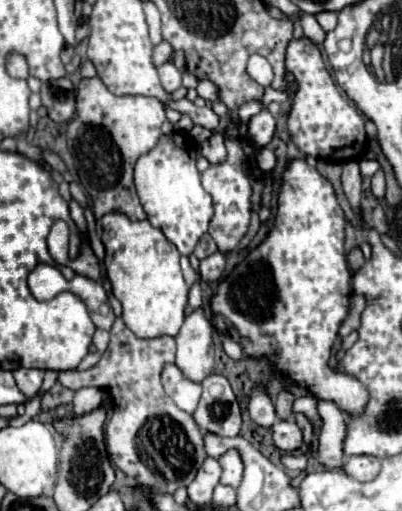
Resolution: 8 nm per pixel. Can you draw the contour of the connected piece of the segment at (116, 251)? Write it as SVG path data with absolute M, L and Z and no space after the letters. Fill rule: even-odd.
M113 212L97 220L97 224L103 228L101 232L101 242L105 246L105 268L107 268L107 278L113 288L113 296L121 302L123 306L123 320L127 328L141 338L157 338L157 336L175 336L185 320L183 310L187 306L187 292L189 286L183 280L181 266L179 266L179 252L173 242L169 242L161 230L153 228L147 220L143 222L131 222L125 214Z

